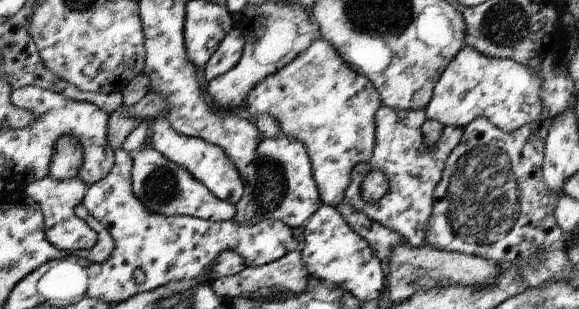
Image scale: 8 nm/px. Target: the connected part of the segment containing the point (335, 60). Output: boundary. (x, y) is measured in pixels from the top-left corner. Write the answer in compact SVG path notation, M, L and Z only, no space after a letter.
M317 38L290 62L258 80L244 98L252 117L272 116L283 134L304 144L312 166L312 178L323 204L337 206L350 184L350 170L364 164L374 150L374 112L381 103L374 86L356 73L326 40Z

